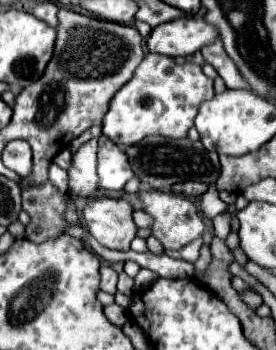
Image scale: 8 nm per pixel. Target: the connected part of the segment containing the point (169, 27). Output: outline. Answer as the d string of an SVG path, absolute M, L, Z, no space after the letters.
M190 16L156 26L148 36L146 46L154 54L176 58L190 56L214 40L218 40L218 30L204 22L202 16Z

